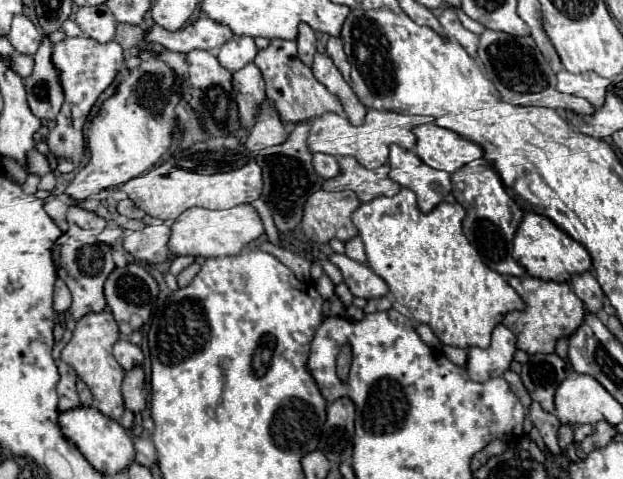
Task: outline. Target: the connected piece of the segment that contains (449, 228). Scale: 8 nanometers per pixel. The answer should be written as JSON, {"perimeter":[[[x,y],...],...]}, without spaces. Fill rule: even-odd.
{"perimeter":[[[401,189],[395,197],[375,197],[373,201],[359,205],[359,209],[353,213],[351,219],[353,219],[355,227],[359,229],[359,237],[361,237],[363,243],[365,243],[365,253],[367,253],[369,267],[389,285],[389,291],[395,293],[397,301],[399,301],[403,307],[407,307],[407,311],[409,311],[409,315],[413,317],[413,321],[415,321],[415,323],[425,323],[425,325],[429,325],[431,331],[435,333],[435,337],[437,337],[441,343],[453,345],[453,347],[463,347],[463,349],[467,349],[467,347],[481,347],[481,349],[485,349],[485,347],[489,347],[489,343],[491,343],[491,331],[493,331],[493,327],[499,325],[499,323],[503,321],[503,317],[505,317],[509,311],[523,311],[523,309],[525,309],[525,301],[521,299],[521,295],[517,295],[517,291],[513,291],[513,287],[509,287],[509,283],[507,283],[497,271],[489,269],[489,267],[481,261],[477,249],[475,249],[475,247],[467,241],[467,237],[463,235],[461,223],[463,223],[463,219],[465,219],[465,209],[463,209],[459,203],[453,203],[453,205],[441,203],[441,205],[437,205],[431,213],[425,215],[425,213],[421,213],[419,207],[417,207],[415,193],[413,193],[411,189]]]}

